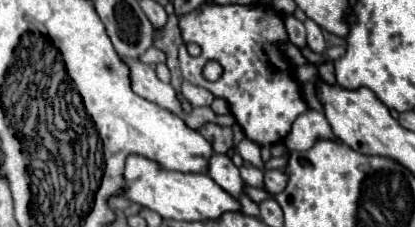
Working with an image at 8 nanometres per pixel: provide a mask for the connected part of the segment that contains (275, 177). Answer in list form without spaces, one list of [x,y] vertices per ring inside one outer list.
[[[271,169],[265,173],[265,189],[269,193],[281,193],[287,187],[287,173],[281,169]]]

